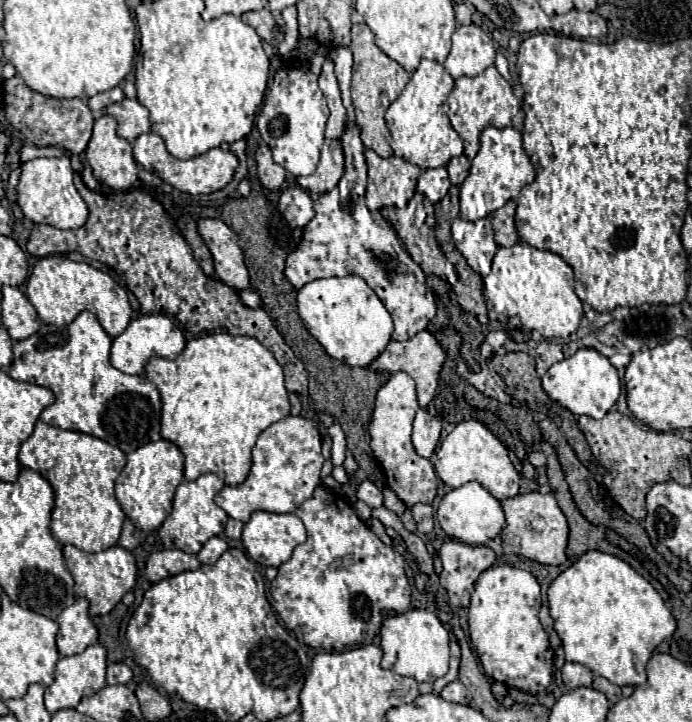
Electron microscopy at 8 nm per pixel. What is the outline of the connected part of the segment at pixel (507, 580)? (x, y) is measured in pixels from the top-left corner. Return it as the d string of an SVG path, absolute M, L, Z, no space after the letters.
M509 564L487 568L475 580L469 604L469 636L487 676L529 694L549 686L555 656L549 650L549 636L539 622L539 608L541 588L535 576Z

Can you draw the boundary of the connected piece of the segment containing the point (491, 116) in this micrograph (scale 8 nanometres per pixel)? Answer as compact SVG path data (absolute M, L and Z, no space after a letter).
M489 66L483 74L473 76L473 78L457 78L455 80L455 88L449 94L449 118L453 128L457 130L457 134L463 138L465 142L465 156L469 160L475 158L477 150L479 150L479 134L483 128L487 126L495 126L495 128L507 128L511 126L515 114L519 112L519 100L515 98L509 82L497 72L495 66Z

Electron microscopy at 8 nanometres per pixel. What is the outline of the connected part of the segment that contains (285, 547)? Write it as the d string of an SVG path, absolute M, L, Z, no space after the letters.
M259 510L259 512L253 512L251 520L243 526L241 542L243 542L251 560L255 560L261 566L277 568L279 564L289 560L289 556L293 554L297 544L305 542L305 526L293 514L273 514L273 512Z

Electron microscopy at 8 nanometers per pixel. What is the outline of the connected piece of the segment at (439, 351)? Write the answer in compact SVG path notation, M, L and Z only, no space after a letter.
M427 330L423 332L417 332L413 338L405 340L405 342L397 342L397 340L391 340L387 344L387 348L369 364L371 370L381 370L381 372L389 372L389 374L395 374L395 372L407 372L415 384L417 384L417 396L419 396L419 406L421 408L427 408L433 394L435 394L435 388L437 388L437 380L439 380L439 370L445 362L445 352L443 348L437 344L435 336L431 336Z

